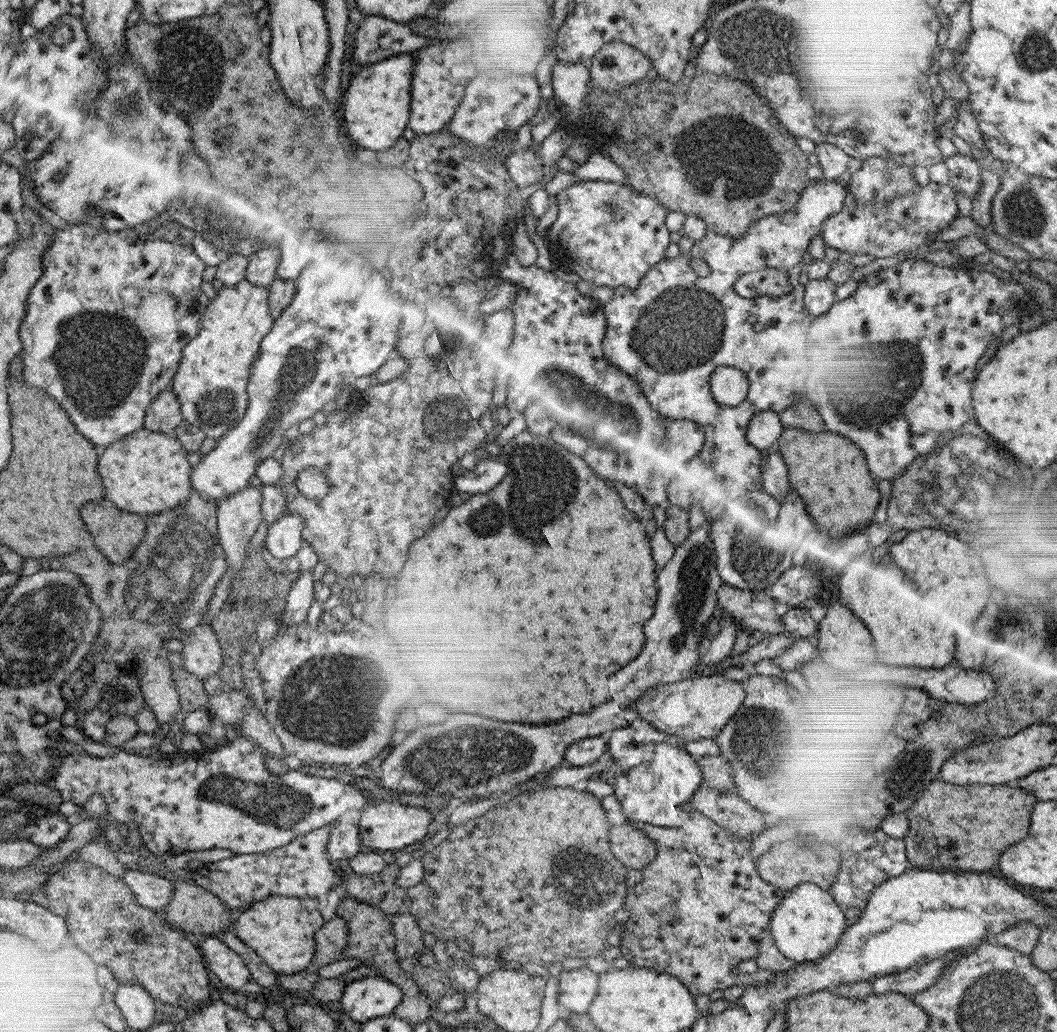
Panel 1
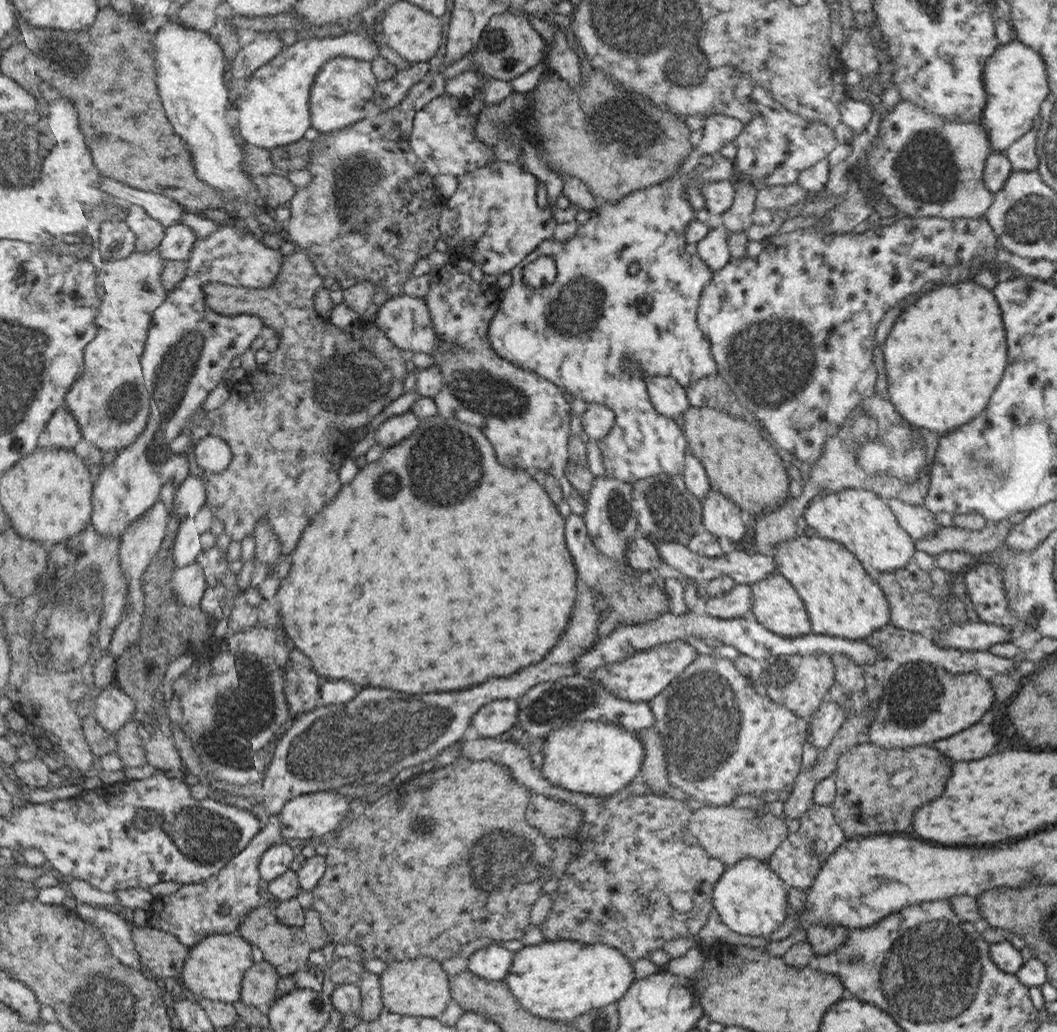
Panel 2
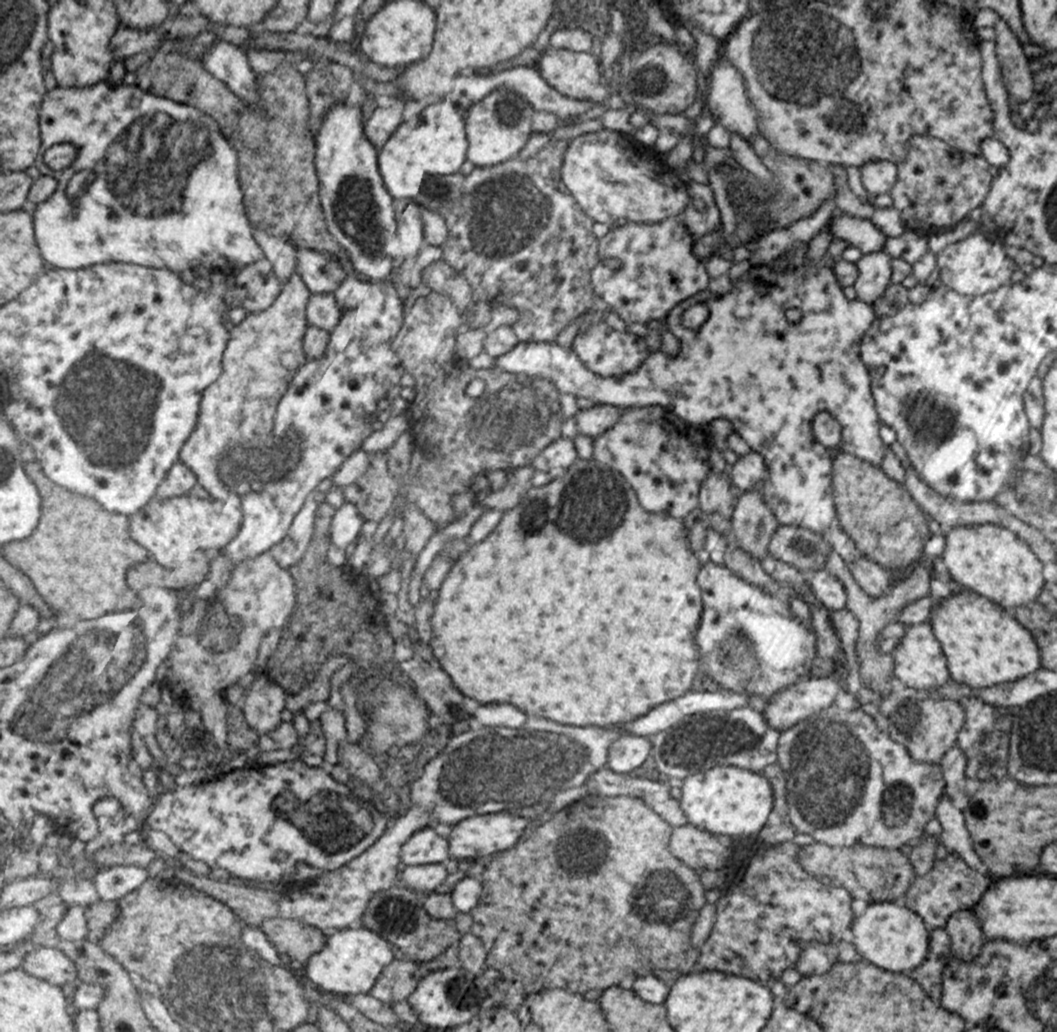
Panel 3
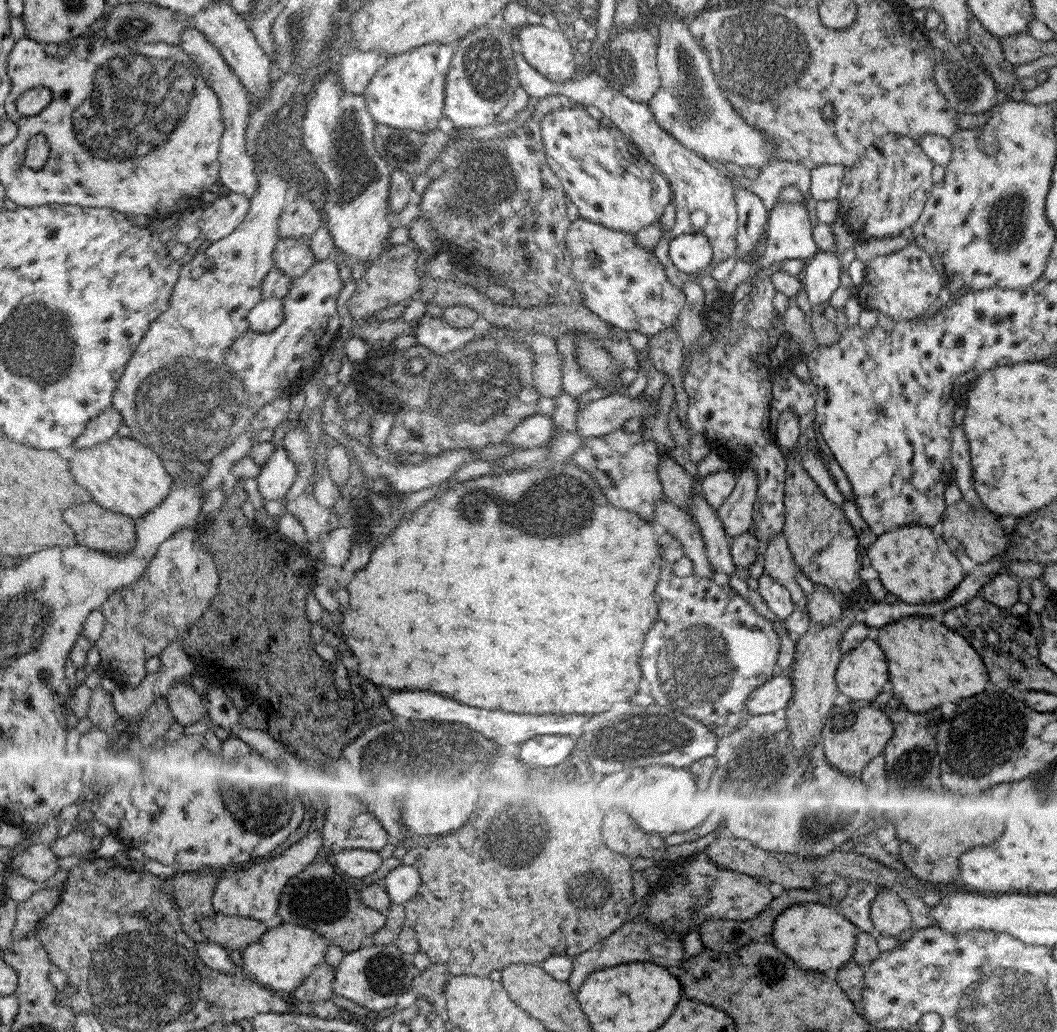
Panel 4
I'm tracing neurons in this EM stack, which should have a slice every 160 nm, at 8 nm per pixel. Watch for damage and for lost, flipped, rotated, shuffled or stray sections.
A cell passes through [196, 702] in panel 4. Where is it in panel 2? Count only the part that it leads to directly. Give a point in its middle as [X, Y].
[114, 708]

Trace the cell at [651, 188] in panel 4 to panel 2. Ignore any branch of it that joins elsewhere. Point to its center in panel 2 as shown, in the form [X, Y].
[445, 135]

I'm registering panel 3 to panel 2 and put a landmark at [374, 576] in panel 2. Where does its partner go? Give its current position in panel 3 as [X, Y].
[521, 608]

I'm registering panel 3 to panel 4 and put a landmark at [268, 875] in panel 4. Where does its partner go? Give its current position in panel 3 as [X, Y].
[337, 889]

